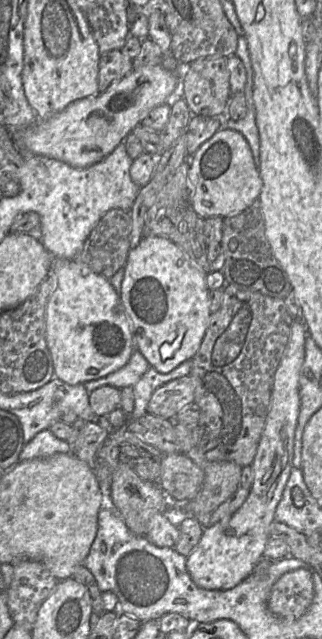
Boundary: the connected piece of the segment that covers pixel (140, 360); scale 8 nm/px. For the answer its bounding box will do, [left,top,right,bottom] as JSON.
[83,349,150,393]

